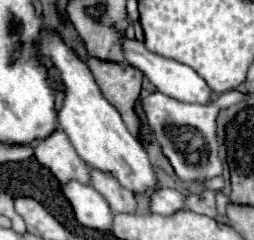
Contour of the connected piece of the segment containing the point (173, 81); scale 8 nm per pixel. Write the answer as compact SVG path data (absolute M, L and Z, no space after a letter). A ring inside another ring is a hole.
M129 38L123 40L123 52L125 52L127 64L133 64L135 68L139 68L139 70L151 80L151 84L153 84L159 92L163 92L163 94L167 94L167 96L171 96L171 98L175 98L175 100L181 100L181 102L205 104L205 106L211 104L211 88L209 88L209 84L207 84L193 68L189 68L189 66L185 66L185 64L177 62L177 60L157 56L157 54L149 52L149 50L143 46L143 42L129 40Z

